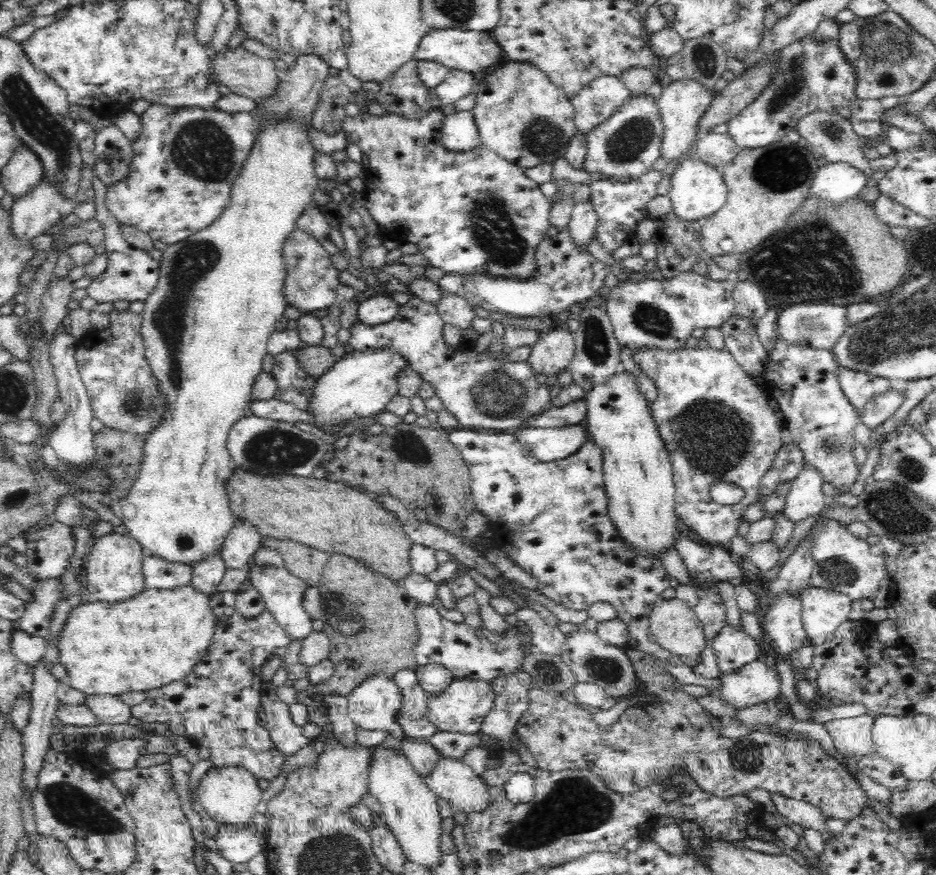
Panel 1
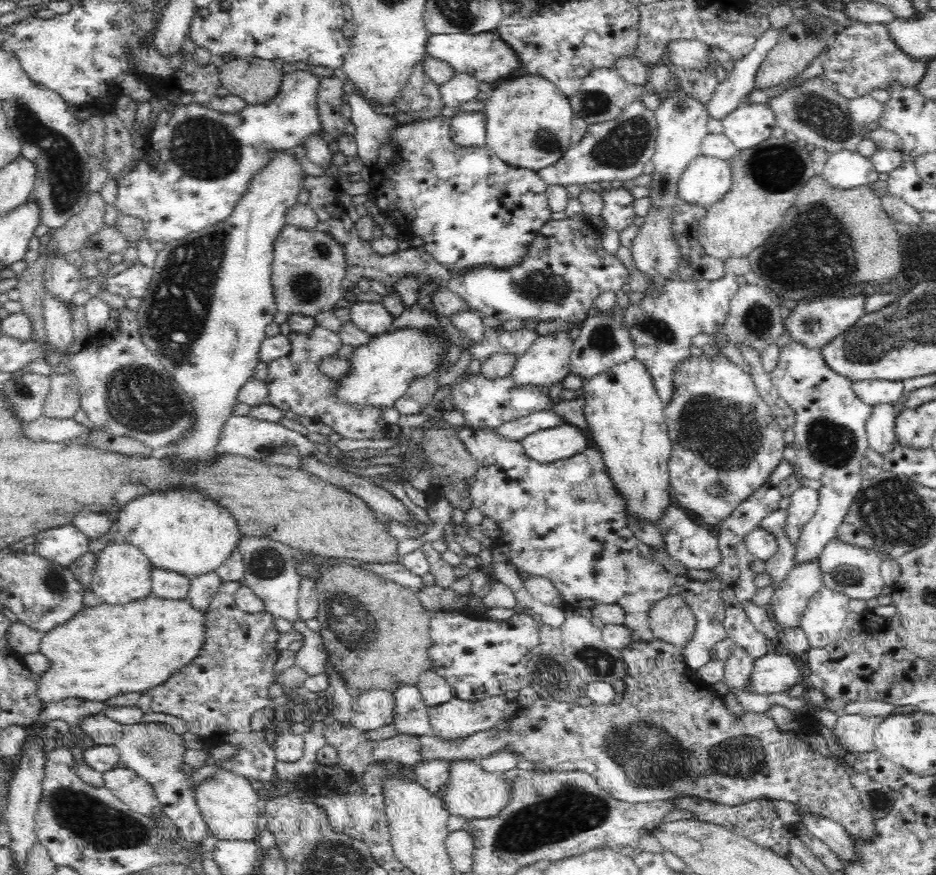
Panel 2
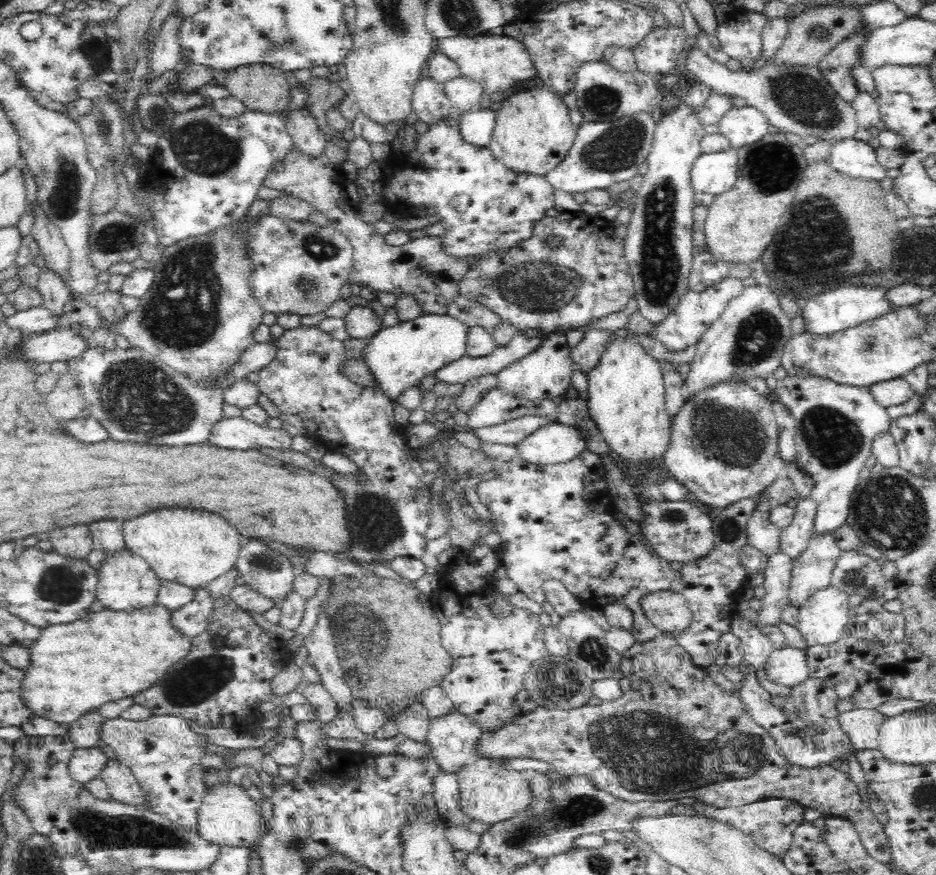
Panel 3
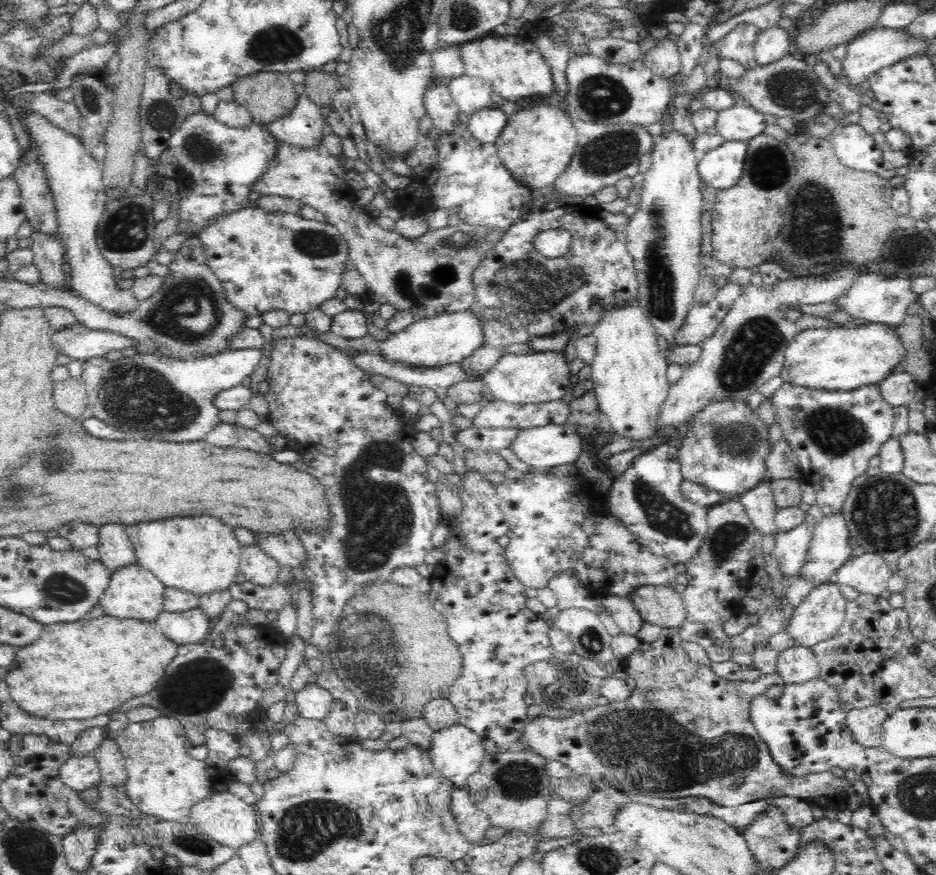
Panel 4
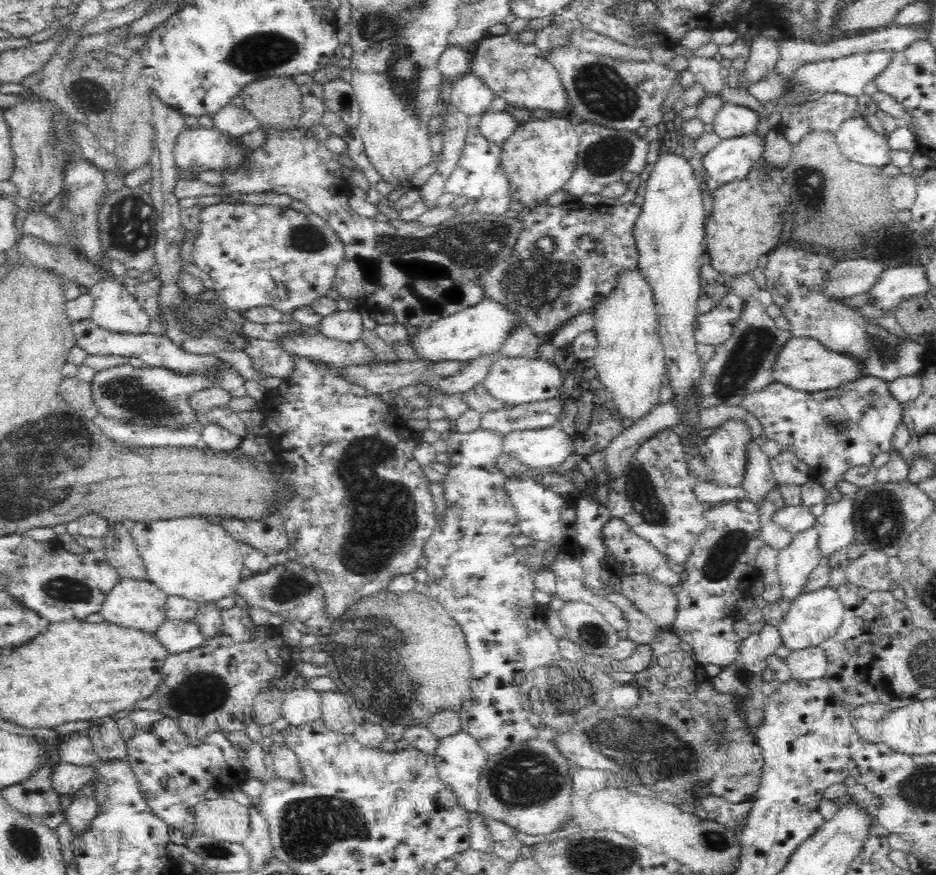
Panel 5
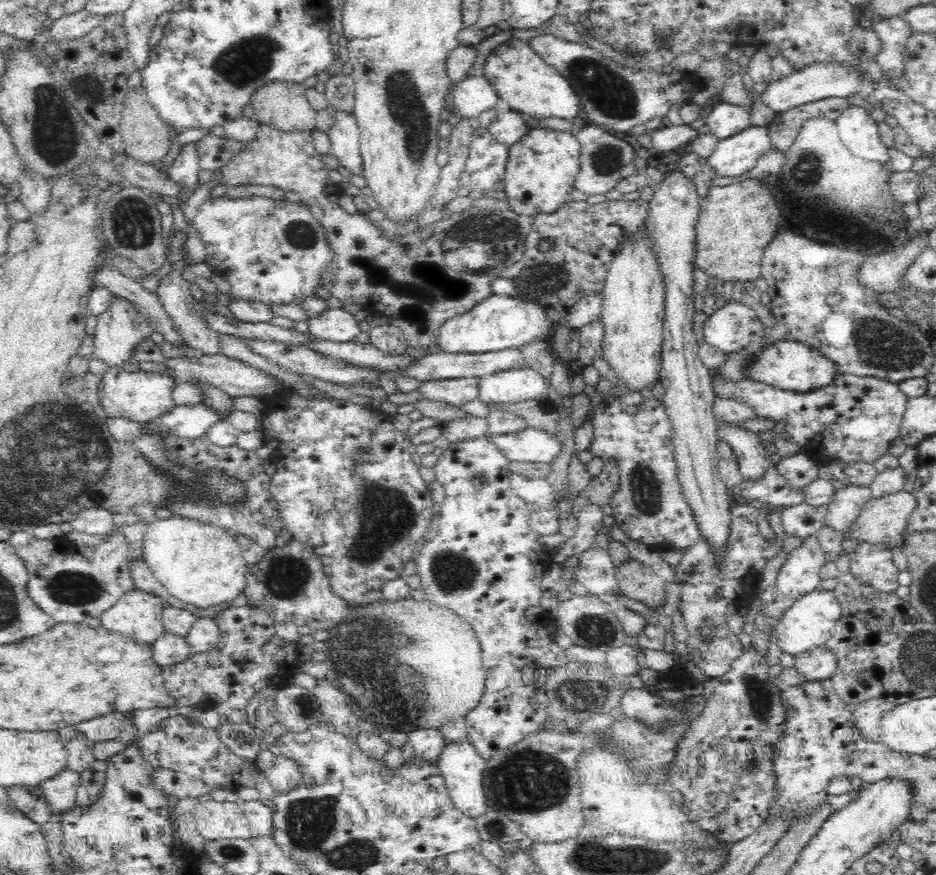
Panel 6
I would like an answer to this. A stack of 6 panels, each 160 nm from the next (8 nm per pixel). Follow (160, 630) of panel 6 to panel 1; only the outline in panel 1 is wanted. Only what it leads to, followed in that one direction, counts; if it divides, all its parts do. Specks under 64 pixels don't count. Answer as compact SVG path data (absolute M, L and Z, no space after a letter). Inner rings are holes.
M111 533L95 539L87 558L86 570L89 589L89 601L119 602L133 598L147 589L143 574L142 546L129 535Z

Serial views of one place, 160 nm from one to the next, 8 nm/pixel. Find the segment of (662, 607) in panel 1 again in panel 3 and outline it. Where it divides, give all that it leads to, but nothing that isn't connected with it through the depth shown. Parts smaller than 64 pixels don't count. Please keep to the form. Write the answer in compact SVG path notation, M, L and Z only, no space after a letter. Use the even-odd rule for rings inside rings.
M666 590L646 594L641 600L641 606L648 621L662 633L672 633L677 637L693 622L685 596L678 592Z

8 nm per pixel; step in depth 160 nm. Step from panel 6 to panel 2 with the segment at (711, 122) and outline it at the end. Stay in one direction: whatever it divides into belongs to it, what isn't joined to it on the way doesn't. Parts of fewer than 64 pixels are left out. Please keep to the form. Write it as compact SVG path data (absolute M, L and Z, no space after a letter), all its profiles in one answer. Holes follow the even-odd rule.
M745 104L727 114L722 120L723 134L741 151L752 146L758 146L771 138L771 132L777 126L774 111L763 104Z

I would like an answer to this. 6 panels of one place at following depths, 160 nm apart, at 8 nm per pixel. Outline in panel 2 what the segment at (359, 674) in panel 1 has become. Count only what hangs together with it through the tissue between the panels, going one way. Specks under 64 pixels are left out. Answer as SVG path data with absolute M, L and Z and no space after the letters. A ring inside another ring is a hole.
M340 560L336 565L331 565L322 573L318 584L320 591L316 618L321 625L321 637L350 695L357 697L373 689L393 693L402 684L417 686L424 672L435 670L430 655L426 653L432 646L430 621L433 613L423 606L412 589L350 565L348 560Z

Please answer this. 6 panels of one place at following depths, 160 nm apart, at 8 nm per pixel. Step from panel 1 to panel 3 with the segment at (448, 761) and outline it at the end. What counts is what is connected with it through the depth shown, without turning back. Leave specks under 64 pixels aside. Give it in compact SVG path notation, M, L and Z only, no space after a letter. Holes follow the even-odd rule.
M480 757L468 766L462 766L456 772L459 790L459 804L462 812L472 821L488 826L511 820L520 810L526 810L534 798L529 773L525 771L507 770L502 759Z

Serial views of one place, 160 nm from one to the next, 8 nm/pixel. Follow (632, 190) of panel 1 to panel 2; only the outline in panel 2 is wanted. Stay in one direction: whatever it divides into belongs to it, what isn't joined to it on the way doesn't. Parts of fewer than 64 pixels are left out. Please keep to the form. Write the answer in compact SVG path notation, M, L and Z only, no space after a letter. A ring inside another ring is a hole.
M614 185L612 189L606 189L600 194L604 202L601 218L604 228L612 228L618 232L632 224L636 214L633 210L634 199L630 190L621 185Z

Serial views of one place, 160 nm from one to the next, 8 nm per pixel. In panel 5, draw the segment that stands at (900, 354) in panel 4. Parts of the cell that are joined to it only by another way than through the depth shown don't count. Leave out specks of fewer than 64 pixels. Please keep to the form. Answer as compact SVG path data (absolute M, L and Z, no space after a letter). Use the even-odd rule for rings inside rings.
M792 337L778 354L777 361L772 365L773 382L781 382L794 390L816 392L835 389L847 382L864 377L857 365L857 358L826 349L822 342L815 338Z

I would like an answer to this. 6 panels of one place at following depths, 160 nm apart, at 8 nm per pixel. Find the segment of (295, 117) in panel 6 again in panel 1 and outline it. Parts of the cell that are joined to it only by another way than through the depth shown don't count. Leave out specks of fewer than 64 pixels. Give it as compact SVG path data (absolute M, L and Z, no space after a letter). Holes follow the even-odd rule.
M240 46L223 48L215 55L212 69L219 85L254 101L272 96L280 82L272 59L260 58Z

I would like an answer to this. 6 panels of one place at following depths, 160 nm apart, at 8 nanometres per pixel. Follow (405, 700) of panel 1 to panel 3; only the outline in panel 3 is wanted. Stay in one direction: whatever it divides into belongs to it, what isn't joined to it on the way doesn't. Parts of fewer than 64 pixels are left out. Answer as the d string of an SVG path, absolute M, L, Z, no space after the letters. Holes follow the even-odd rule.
M414 702L412 706L394 714L399 732L411 738L414 742L427 742L430 718L421 702Z

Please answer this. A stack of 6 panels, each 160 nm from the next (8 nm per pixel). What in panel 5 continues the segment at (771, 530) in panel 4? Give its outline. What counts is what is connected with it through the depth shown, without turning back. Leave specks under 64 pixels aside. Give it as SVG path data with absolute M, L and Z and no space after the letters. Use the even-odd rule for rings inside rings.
M754 438L746 445L746 464L742 487L746 492L746 498L752 501L756 506L764 500L764 495L773 488L776 488L776 479L770 468L770 457L761 449Z

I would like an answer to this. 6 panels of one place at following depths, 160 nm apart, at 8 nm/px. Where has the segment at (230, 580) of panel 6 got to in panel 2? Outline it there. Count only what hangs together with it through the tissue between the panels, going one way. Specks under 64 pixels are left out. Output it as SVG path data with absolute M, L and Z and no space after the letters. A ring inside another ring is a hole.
M172 488L172 490L160 490L154 494L139 496L130 500L126 506L122 507L122 510L118 510L116 517L118 532L114 536L114 543L130 543L142 550L153 568L178 573L190 580L210 572L216 572L232 555L242 538L239 528L236 526L236 519L231 512L220 508L217 502L212 502L202 492L196 492L189 488Z

